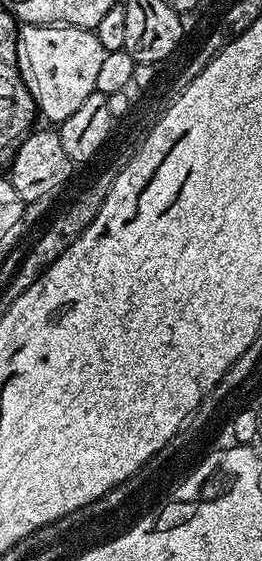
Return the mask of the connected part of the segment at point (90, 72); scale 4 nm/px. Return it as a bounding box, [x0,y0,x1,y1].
[16,23,104,125]

